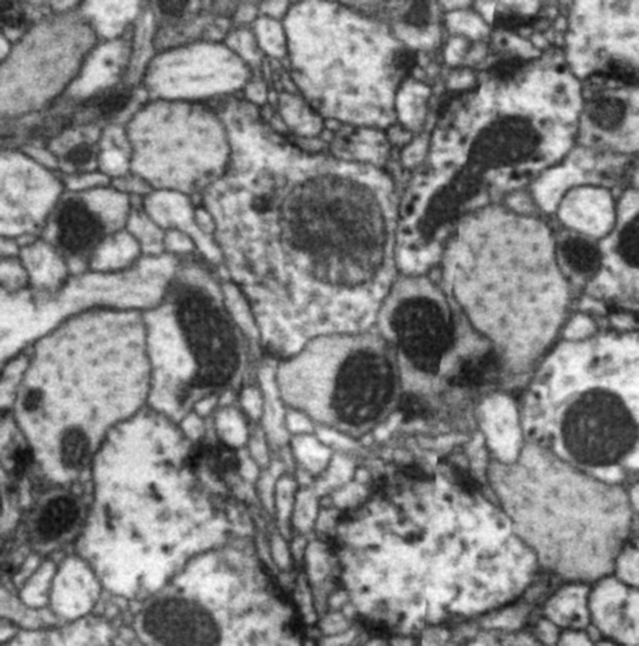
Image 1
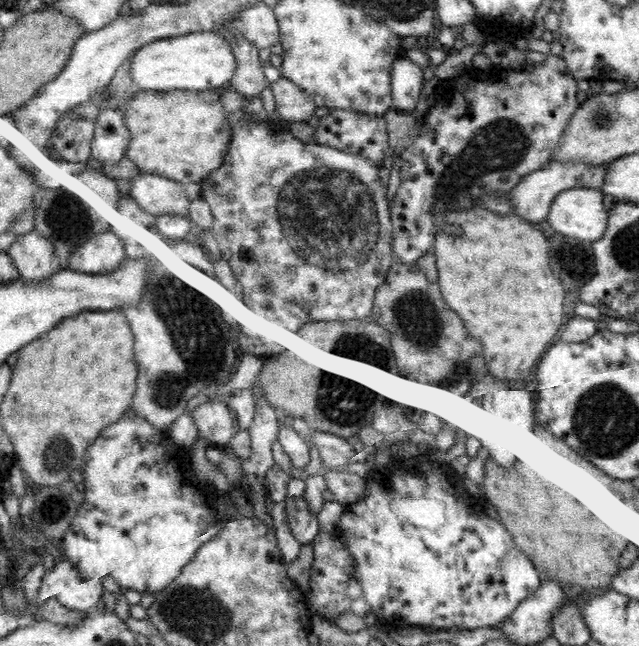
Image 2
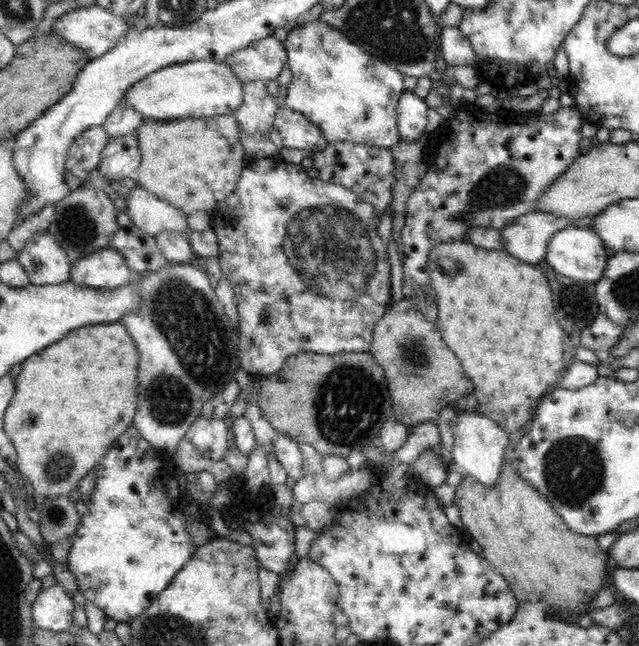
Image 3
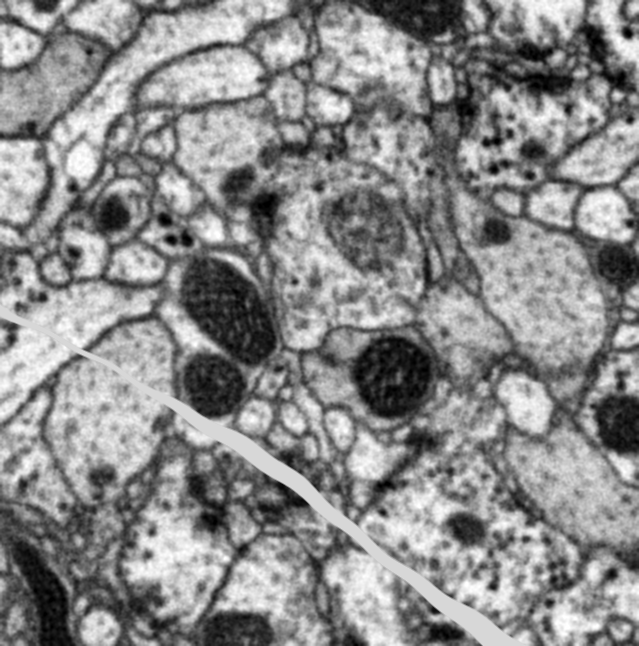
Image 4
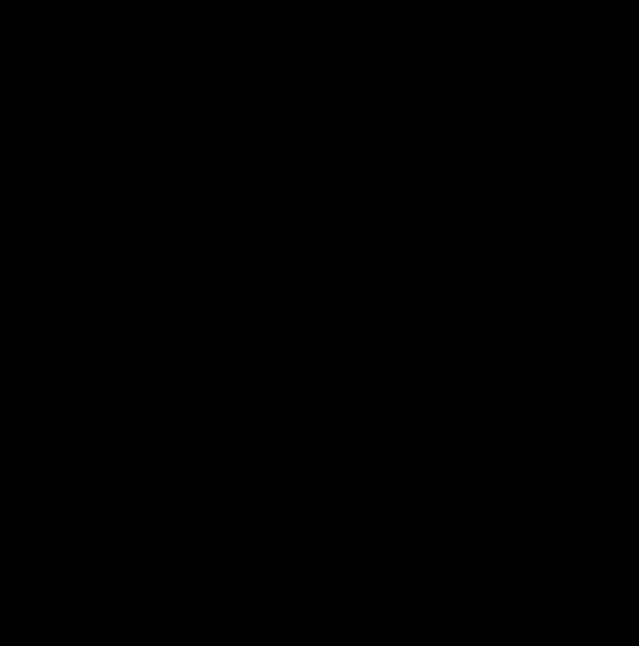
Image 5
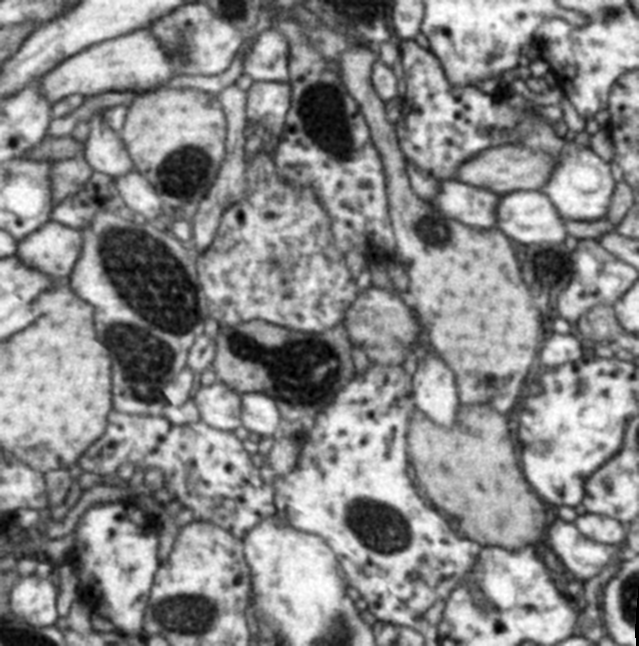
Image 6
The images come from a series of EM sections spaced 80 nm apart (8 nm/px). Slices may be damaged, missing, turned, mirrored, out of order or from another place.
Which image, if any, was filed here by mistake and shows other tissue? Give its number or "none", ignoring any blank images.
none

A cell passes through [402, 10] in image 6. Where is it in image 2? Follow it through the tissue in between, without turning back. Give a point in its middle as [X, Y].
[454, 9]

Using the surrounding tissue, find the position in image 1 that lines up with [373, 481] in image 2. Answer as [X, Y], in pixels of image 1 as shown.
[367, 485]

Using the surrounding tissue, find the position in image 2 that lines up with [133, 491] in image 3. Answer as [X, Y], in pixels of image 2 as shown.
[133, 477]

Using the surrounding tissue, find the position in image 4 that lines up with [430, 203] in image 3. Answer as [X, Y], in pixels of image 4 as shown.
[463, 175]

